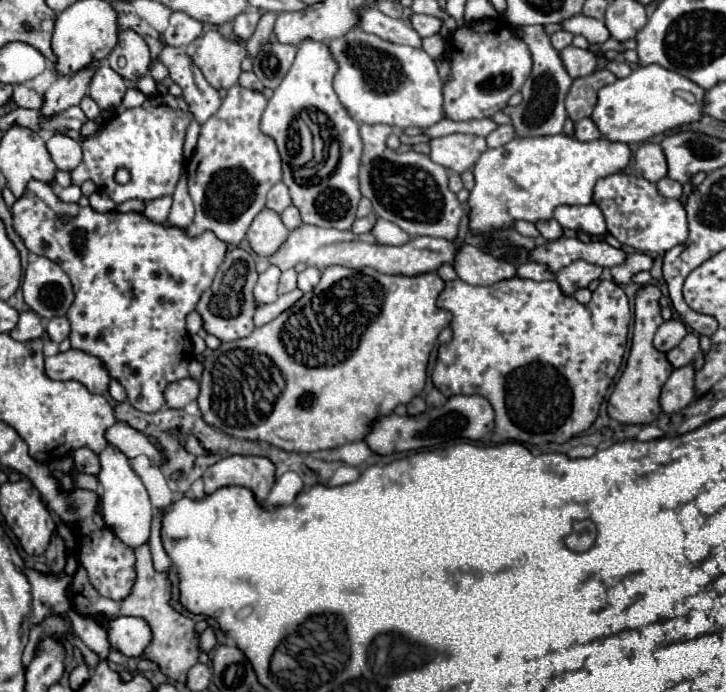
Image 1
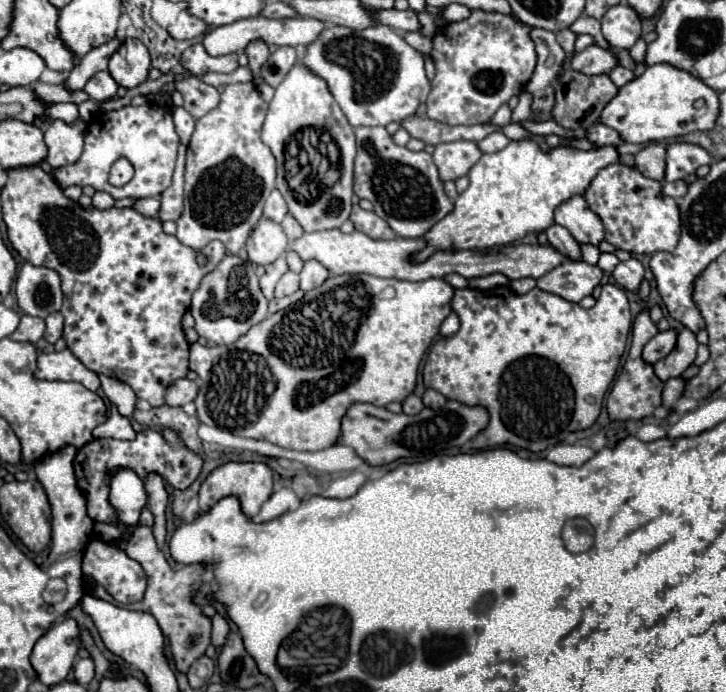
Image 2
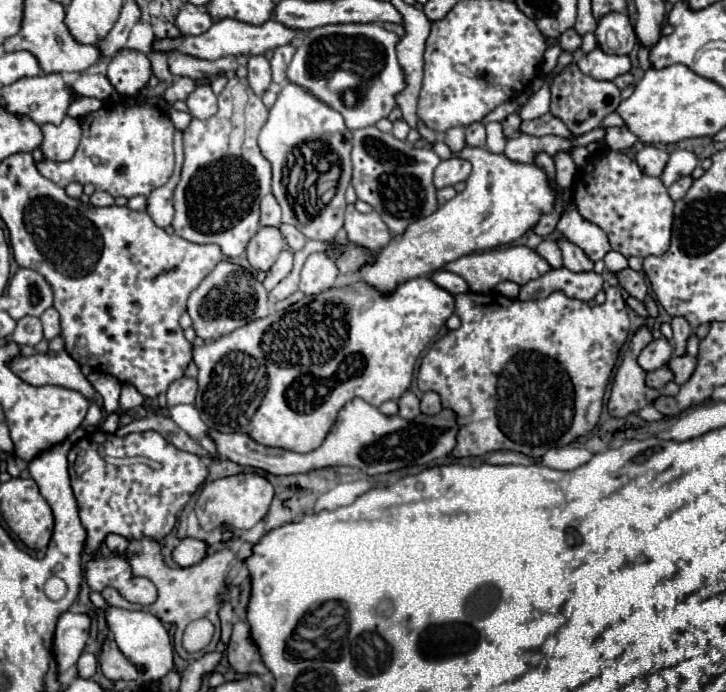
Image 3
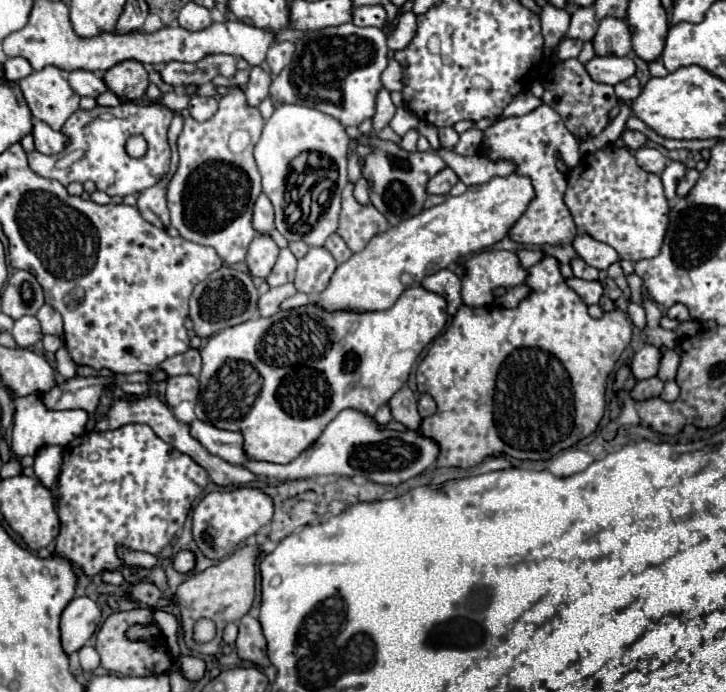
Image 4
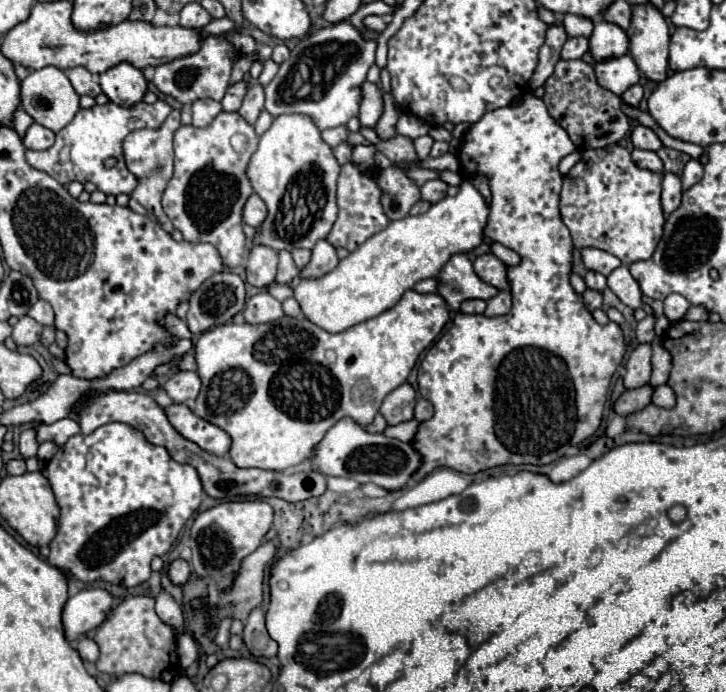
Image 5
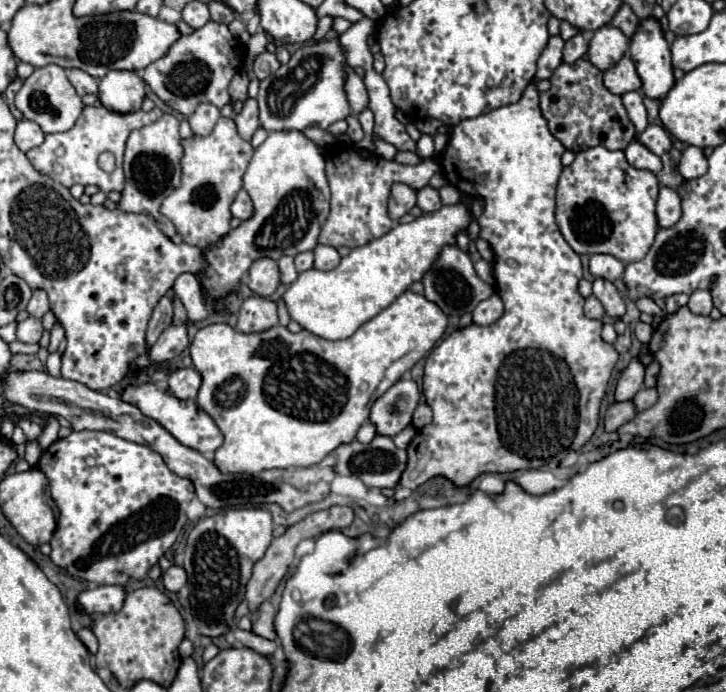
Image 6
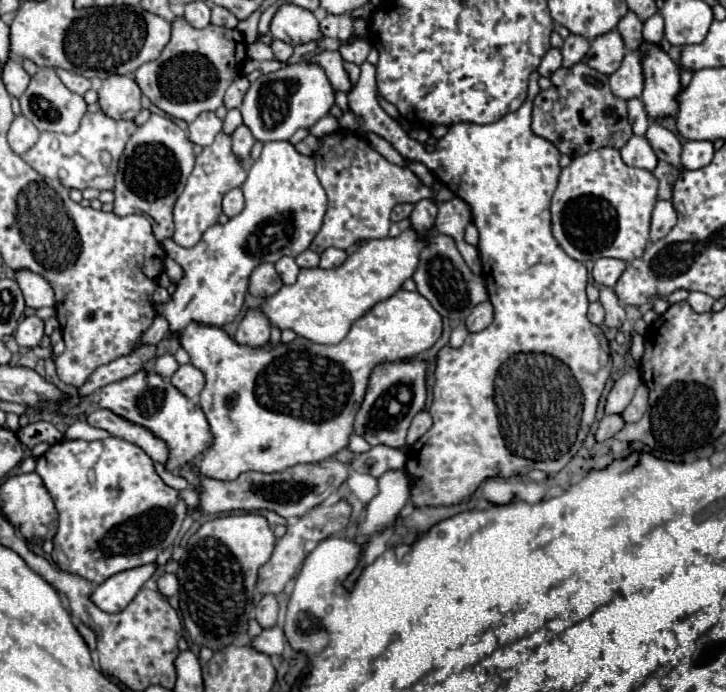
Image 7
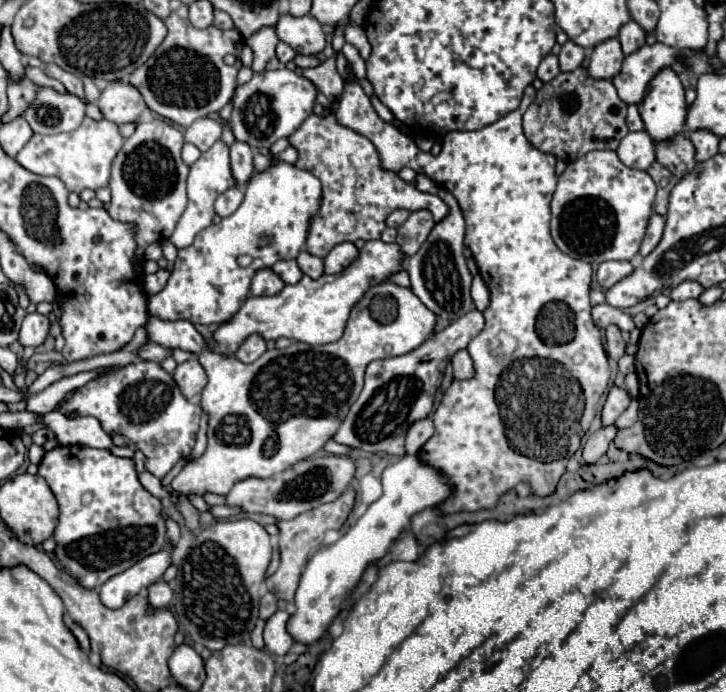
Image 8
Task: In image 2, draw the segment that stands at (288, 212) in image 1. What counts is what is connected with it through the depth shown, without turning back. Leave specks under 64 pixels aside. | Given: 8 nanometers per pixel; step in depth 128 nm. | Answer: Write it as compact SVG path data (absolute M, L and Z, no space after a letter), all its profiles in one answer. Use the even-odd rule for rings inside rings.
M290 214L282 220L282 228L284 228L284 232L286 232L286 236L288 236L290 240L294 240L294 238L298 238L298 236L304 234L304 230L302 230L300 224L296 222L296 218L292 218Z

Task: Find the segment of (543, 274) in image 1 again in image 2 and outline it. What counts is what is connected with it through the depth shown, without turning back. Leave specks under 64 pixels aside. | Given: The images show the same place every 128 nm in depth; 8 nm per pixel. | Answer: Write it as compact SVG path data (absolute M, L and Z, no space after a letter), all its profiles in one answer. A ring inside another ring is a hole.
M518 278L518 280L512 280L510 286L512 286L514 292L518 292L518 294L526 294L528 290L536 288L536 280L534 280L534 278Z

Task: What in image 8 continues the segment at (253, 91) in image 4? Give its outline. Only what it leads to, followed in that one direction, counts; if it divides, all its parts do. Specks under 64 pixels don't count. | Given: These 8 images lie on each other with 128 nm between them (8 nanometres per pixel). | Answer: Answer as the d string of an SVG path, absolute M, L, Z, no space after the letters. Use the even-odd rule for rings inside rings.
M236 140L232 146L230 146L230 162L232 162L232 174L238 182L238 186L244 186L252 172L254 172L254 166L252 166L252 148L240 140Z

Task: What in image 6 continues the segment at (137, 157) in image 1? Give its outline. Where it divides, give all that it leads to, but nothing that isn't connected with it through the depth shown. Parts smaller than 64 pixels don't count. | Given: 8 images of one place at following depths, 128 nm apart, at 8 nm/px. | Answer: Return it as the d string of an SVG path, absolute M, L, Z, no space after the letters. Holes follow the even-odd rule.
M86 106L80 114L80 118L76 120L76 124L62 134L48 134L44 144L38 148L32 148L26 152L28 160L32 162L32 166L46 176L52 177L54 180L64 184L66 188L74 186L74 184L94 184L98 186L102 192L112 192L112 190L122 190L124 188L124 144L128 134L134 128L142 128L146 124L156 122L164 112L160 108L154 108L150 112L138 110L138 112L128 112L128 114L120 114L120 112L112 112L104 106ZM54 146L62 146L62 154L56 154ZM102 152L112 152L116 159L116 169L113 173L108 174L98 166L98 156Z

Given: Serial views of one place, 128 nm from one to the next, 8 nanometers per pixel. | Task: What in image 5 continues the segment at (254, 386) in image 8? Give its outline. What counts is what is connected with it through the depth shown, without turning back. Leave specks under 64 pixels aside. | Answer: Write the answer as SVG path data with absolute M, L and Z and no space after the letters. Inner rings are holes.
M414 290L404 292L400 302L382 312L376 318L360 322L344 332L334 334L334 366L332 366L332 334L316 328L308 318L282 316L270 324L224 324L204 332L196 342L196 362L198 376L202 380L202 390L196 398L194 414L220 426L232 436L230 458L238 468L262 468L262 470L284 470L298 466L312 456L314 446L324 438L328 428L332 428L340 418L350 416L360 426L372 424L380 410L382 400L406 382L410 370L414 368L418 356L432 346L434 338L442 332L444 324L450 320L450 310L446 318L446 304L436 294L418 294ZM222 376L222 380L218 380ZM226 378L230 392L226 394ZM276 378L276 402L272 384ZM364 380L364 390L358 382ZM292 406L292 408L290 408ZM292 414L292 416L290 416ZM298 416L298 418L296 418Z

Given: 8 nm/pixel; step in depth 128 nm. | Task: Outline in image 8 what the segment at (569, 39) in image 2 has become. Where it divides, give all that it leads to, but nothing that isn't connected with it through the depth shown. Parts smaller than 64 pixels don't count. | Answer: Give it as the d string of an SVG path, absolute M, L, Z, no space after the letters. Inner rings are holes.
M568 40L564 46L562 46L562 52L560 52L560 70L562 72L572 72L572 70L576 70L580 64L582 64L582 60L584 60L584 56L586 56L586 50L582 48L582 46L578 46L578 44L574 44L572 40Z

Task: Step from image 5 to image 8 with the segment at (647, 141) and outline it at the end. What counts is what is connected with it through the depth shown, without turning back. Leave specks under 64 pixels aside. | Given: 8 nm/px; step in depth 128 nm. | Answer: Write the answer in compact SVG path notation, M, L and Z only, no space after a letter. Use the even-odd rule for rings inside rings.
M684 134L656 142L656 160L662 166L666 166L676 178L682 178L684 174L692 172L696 166L694 146Z

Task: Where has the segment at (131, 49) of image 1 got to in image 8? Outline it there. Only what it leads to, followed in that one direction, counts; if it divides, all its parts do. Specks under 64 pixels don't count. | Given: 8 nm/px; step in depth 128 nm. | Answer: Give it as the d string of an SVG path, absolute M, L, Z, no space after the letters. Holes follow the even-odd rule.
M116 80L110 82L100 92L98 108L106 120L114 124L126 124L126 122L136 122L146 104L140 92L132 84Z

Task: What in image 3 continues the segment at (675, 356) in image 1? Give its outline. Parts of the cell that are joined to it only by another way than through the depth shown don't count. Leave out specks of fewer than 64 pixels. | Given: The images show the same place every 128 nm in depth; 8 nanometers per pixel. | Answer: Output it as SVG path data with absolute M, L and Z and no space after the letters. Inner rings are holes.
M680 316L672 318L670 324L672 324L672 330L674 330L674 338L672 338L672 342L674 342L674 356L684 356L686 354L686 342L692 336L692 328ZM664 366L664 368L658 368L658 370L652 370L652 372L648 372L648 376L646 376L646 384L650 386L650 388L664 388L664 384L666 382L670 382L670 380L674 380L674 374L672 374L672 370L668 368L668 366Z

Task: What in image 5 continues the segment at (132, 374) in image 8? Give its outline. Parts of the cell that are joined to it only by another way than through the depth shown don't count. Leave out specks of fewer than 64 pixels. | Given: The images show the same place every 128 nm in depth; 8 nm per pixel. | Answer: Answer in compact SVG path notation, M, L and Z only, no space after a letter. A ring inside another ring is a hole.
M174 404L174 406L164 408L164 410L166 410L172 426L174 426L184 438L196 442L202 450L206 450L206 452L210 452L210 454L228 456L228 450L230 450L232 440L230 440L230 436L228 436L222 428L218 428L218 426L214 426L214 424L198 418L198 416L196 416L188 406L184 406L184 404Z

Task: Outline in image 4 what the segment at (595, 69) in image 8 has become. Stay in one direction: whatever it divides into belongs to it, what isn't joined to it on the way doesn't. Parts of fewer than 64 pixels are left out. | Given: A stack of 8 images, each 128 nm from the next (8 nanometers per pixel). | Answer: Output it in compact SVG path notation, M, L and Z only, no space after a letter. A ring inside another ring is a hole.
M612 16L600 22L592 42L598 56L604 56L604 54L628 56L632 52L632 34L626 20L616 20Z

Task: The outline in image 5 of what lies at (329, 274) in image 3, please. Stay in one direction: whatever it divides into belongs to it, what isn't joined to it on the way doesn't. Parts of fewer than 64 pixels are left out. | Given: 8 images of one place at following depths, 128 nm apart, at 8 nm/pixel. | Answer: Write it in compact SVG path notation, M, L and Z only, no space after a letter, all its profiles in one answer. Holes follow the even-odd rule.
M320 240L312 248L310 262L300 270L300 278L320 278L320 276L332 272L336 268L336 264L338 264L336 248L332 244L328 244L326 240Z

